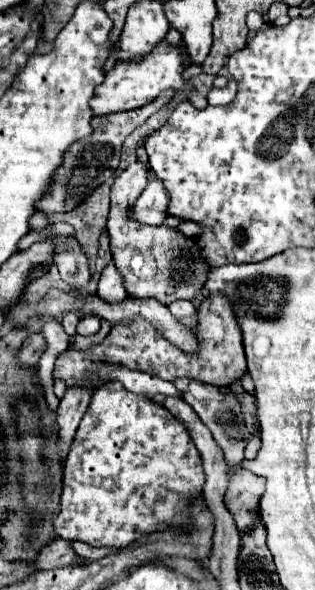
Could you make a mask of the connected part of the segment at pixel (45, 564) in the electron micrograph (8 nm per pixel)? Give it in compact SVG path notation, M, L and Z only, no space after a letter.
M56 539L54 543L42 547L38 557L34 559L34 569L36 571L48 571L48 569L58 569L60 565L70 565L76 559L76 553L70 547L70 541L66 539Z

